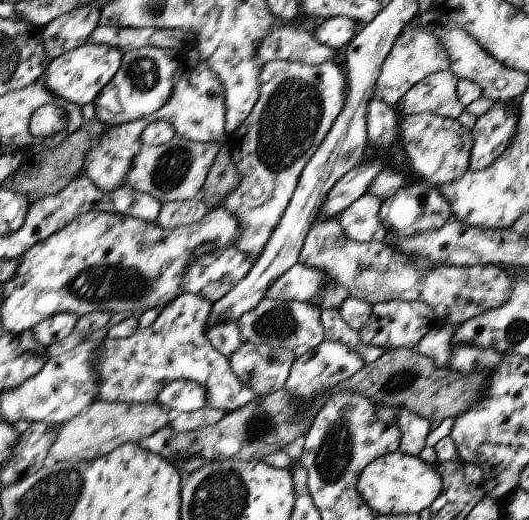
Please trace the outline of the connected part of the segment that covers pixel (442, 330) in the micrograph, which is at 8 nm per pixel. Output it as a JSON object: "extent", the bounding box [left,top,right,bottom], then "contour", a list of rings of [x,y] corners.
{"extent":[415,322,457,368],"contour":[[[446,322],[438,324],[419,341],[415,351],[435,359],[437,367],[447,368],[447,363],[451,359],[452,339],[456,329],[457,327]]]}

